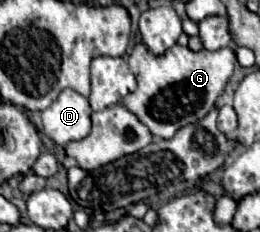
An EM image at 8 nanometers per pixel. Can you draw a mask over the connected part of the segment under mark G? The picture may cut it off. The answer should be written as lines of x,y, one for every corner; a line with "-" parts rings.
136,44
128,58
128,66
138,82
138,88
122,102
140,118
140,122
150,128
154,136
168,140
182,126
202,120
214,108
228,78
234,72
234,62
236,56
232,48
222,48
216,52
192,52
190,48
176,44
162,56
156,56
148,50
148,46

